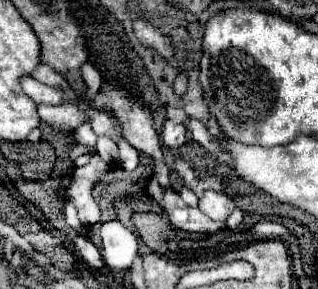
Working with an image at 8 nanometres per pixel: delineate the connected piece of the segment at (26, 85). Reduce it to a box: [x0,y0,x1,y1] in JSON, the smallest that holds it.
[21,75,65,105]

